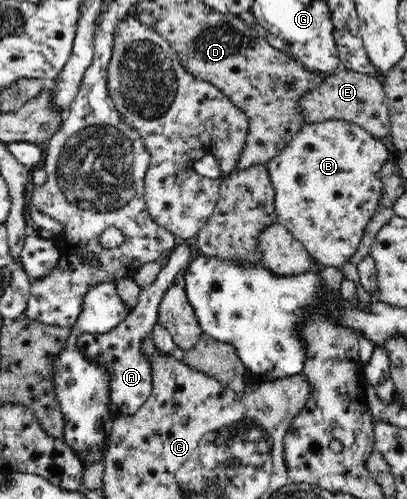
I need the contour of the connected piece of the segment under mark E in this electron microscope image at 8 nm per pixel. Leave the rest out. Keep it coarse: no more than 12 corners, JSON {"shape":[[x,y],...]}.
{"shape":[[340,68],[300,95],[306,125],[357,124],[374,139],[391,127],[383,82]]}

